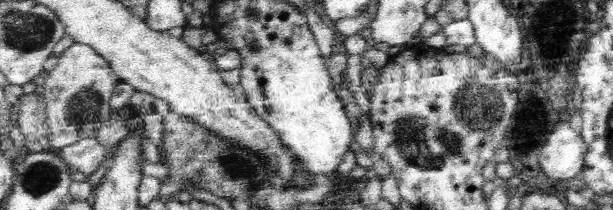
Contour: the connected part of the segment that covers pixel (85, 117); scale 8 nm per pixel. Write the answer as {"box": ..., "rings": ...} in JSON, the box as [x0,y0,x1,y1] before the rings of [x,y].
{"box":[41,42,119,152],"rings":[[[74,42],[59,55],[55,68],[48,72],[48,77],[43,81],[41,93],[54,152],[82,139],[96,137],[96,133],[110,123],[113,112],[110,101],[119,81],[110,64],[93,47]]]}

